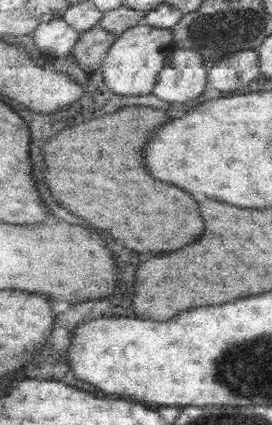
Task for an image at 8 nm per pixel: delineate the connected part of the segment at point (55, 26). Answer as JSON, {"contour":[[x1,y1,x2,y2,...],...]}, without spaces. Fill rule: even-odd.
{"contour":[[62,18,39,23,31,36,41,52,52,52,66,57,74,51,81,35,82,32]]}

